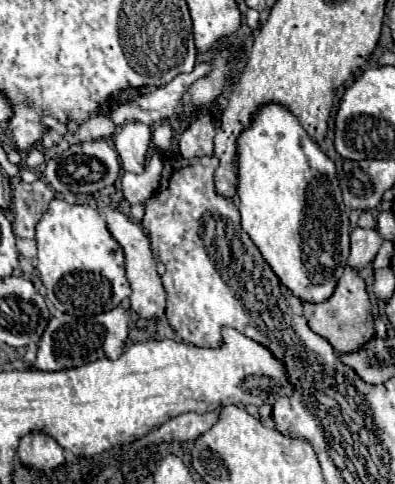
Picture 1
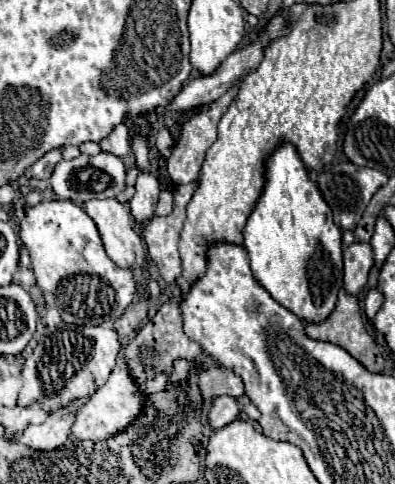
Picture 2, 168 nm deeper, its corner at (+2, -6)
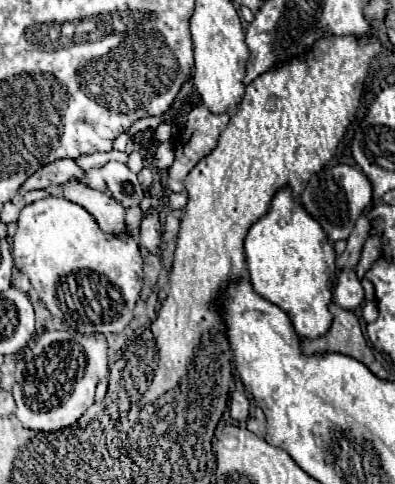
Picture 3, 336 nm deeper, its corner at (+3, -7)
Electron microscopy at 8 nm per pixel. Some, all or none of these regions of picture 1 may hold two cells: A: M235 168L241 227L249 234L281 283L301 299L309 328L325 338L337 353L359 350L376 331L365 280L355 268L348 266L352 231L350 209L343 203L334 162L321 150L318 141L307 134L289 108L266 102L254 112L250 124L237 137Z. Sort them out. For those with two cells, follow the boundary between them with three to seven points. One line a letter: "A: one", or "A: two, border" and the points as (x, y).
A: two, border (347, 264), (343, 268), (334, 290), (326, 299), (317, 302), (302, 302)

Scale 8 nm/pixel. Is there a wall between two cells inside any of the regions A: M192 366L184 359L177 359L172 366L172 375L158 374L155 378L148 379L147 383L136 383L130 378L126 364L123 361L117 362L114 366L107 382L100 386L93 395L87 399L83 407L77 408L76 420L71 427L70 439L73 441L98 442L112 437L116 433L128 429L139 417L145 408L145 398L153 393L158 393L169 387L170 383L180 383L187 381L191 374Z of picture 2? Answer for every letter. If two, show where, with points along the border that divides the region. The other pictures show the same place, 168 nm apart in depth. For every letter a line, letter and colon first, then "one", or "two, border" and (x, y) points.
A: one

